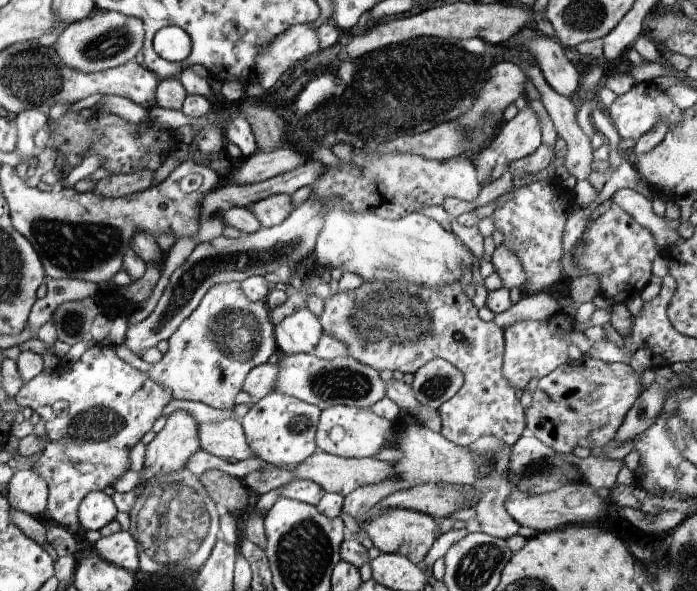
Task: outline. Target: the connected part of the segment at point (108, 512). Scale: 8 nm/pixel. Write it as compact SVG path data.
M100 491L88 493L79 506L79 520L85 531L103 529L114 521L116 506L108 494Z

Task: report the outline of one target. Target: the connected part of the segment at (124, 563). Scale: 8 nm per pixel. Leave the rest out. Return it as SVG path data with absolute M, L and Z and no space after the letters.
M120 531L110 536L100 538L92 544L93 550L102 555L108 562L126 570L139 569L139 541L131 534L131 531Z

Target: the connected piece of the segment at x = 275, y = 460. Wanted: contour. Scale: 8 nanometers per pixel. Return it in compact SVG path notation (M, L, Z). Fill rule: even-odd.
M273 391L256 402L240 418L247 442L256 458L276 467L299 465L316 450L316 424L322 420L323 409L299 398Z

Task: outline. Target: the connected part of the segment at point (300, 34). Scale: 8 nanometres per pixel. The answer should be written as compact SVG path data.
M310 23L292 25L286 32L279 34L270 46L264 46L263 54L257 61L258 81L263 85L264 90L269 90L278 79L283 78L283 74L291 69L296 60L303 60L320 49L320 36L317 29L310 26Z

